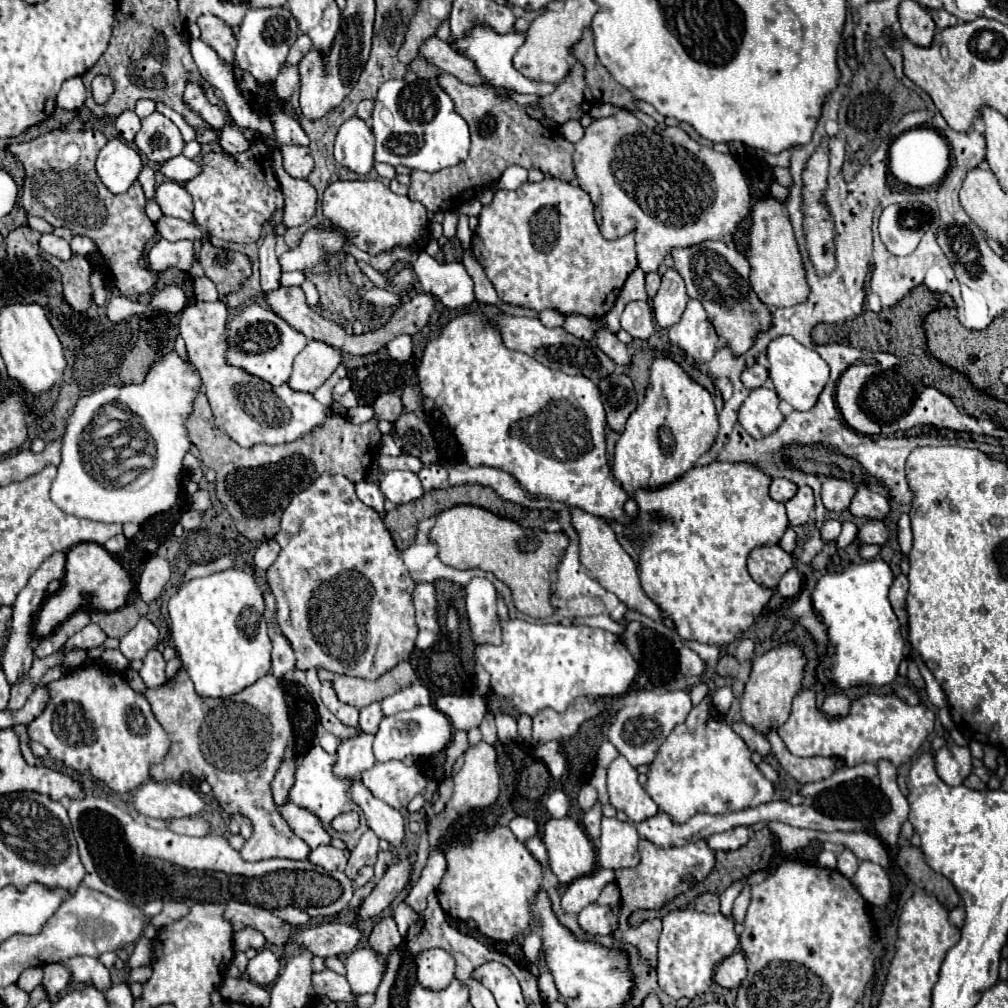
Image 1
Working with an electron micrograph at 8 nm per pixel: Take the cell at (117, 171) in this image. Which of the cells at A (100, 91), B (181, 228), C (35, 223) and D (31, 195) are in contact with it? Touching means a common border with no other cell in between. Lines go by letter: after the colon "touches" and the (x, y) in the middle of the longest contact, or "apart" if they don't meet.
A: apart
B: apart
C: apart
D: touches (101, 179)

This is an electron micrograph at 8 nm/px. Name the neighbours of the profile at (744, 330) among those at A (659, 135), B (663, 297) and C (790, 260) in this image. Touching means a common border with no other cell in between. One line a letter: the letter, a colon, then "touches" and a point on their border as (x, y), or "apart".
A: touches (699, 243)
B: touches (683, 281)
C: touches (751, 284)

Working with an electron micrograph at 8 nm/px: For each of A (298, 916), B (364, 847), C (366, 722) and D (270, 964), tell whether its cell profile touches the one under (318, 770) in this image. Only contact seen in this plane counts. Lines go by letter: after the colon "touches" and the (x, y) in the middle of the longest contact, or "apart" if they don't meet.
A: apart
B: touches (358, 840)
C: apart
D: apart

